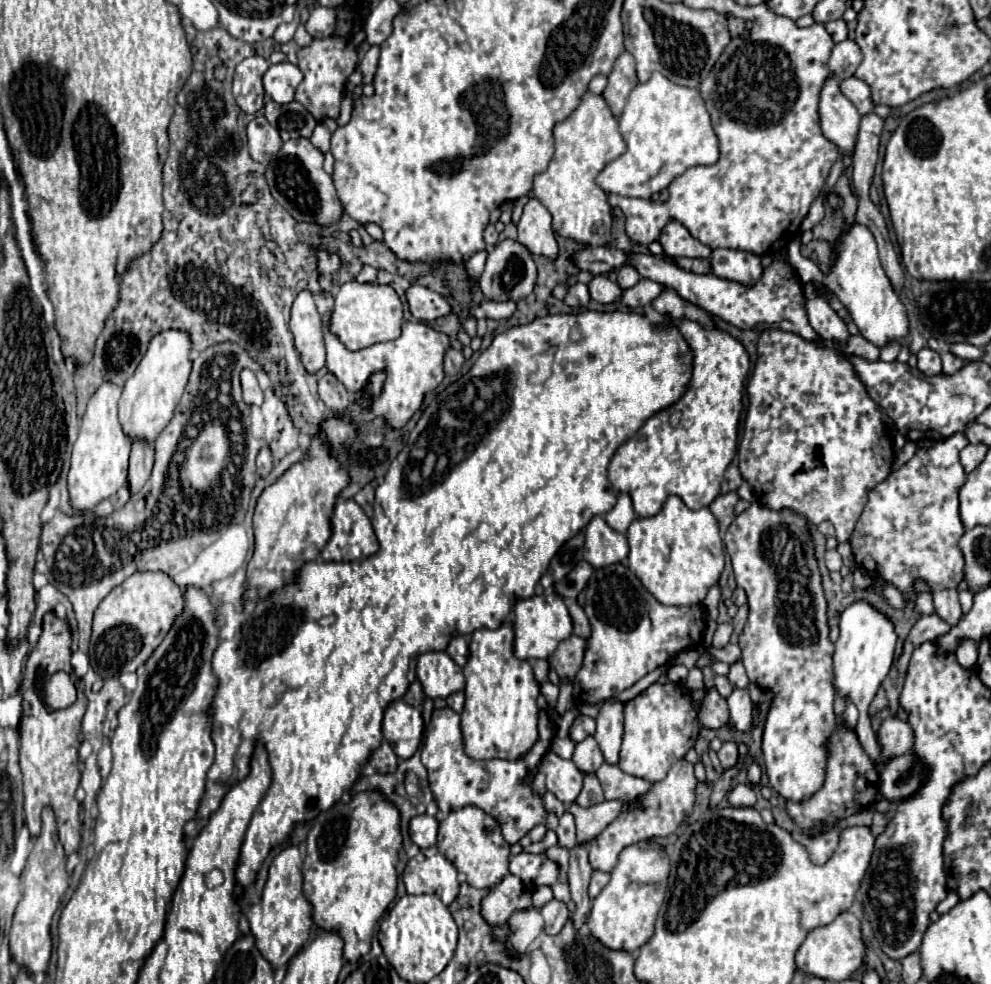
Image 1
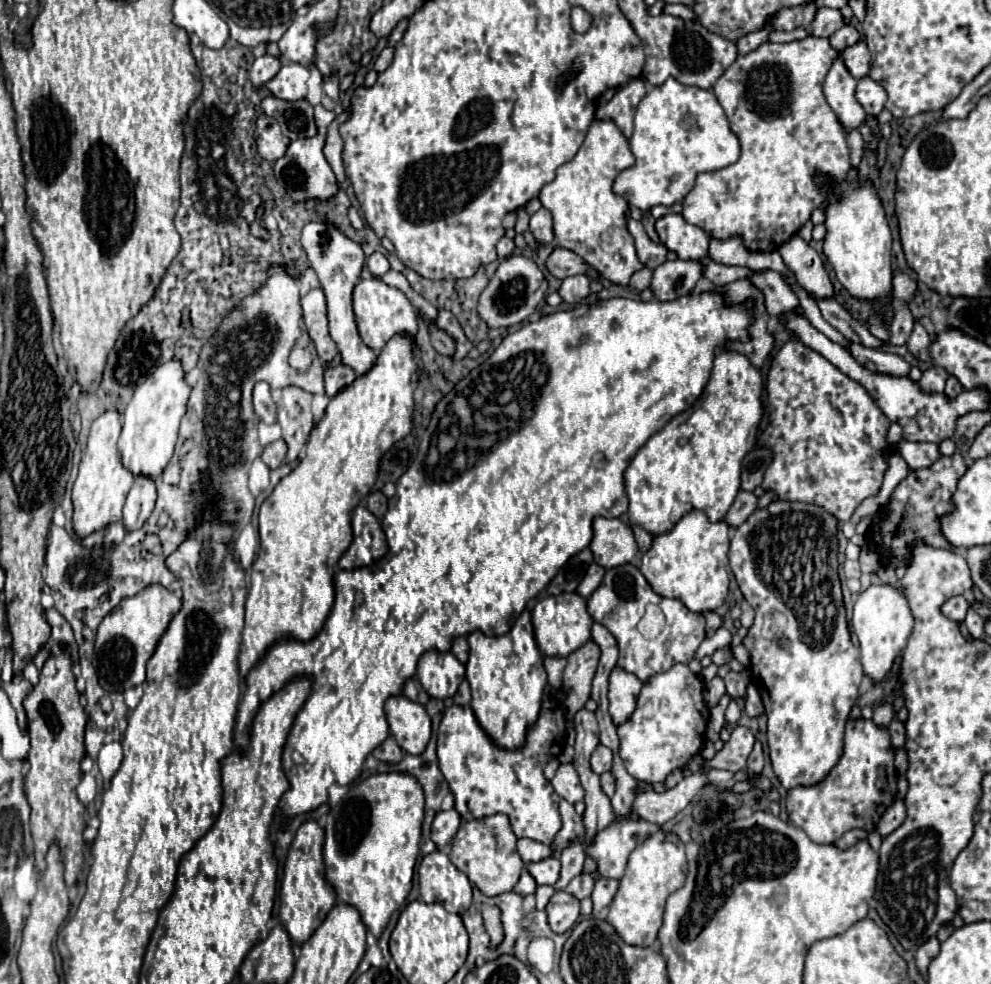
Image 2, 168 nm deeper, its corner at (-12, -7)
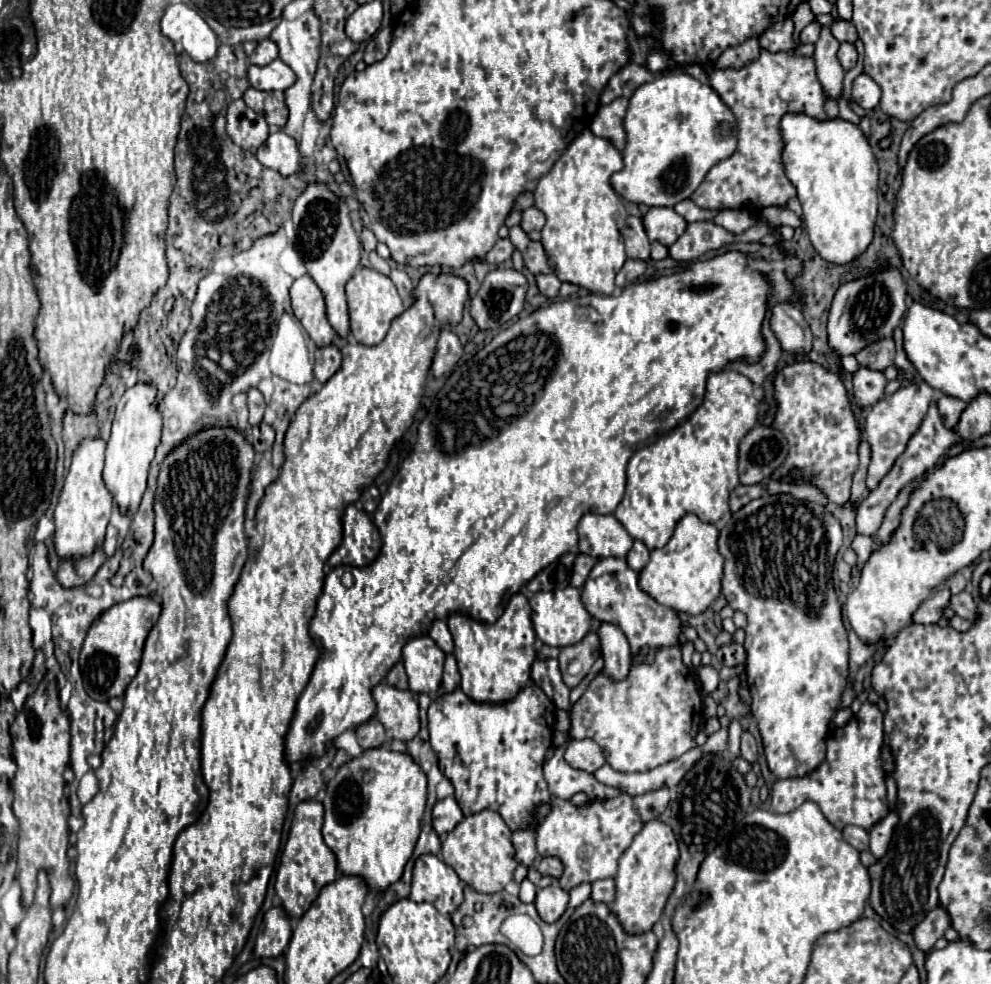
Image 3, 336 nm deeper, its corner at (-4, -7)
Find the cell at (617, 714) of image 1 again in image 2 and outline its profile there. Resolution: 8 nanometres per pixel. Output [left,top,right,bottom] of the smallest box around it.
[608,668,642,726]

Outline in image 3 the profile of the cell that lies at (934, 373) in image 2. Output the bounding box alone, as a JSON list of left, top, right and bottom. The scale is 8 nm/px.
[864,382,934,490]

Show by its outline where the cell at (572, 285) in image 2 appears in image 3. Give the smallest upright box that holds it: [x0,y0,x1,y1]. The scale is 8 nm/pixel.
[536,274,562,298]

